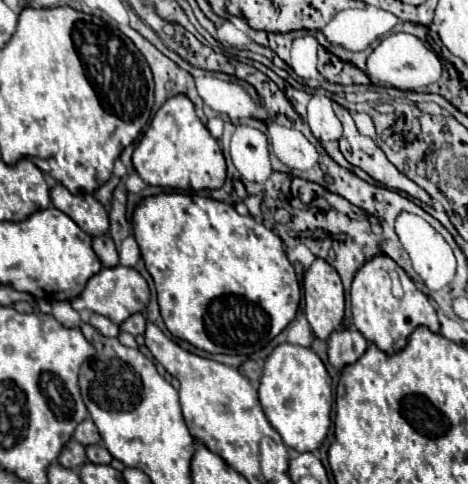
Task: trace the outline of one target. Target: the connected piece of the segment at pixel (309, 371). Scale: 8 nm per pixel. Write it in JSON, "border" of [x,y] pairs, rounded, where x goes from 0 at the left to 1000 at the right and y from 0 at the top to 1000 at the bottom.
{"border":[[[600,709],[592,713],[566,742],[562,754],[562,775],[553,787],[553,833],[562,841],[562,853],[571,857],[575,874],[583,878],[583,886],[600,899],[605,915],[635,932],[647,936],[647,928],[656,932],[673,932],[686,911],[694,907],[703,878],[707,878],[707,829],[712,829],[712,812],[707,812],[707,779],[690,754],[690,746],[677,738],[677,729],[660,717],[643,717],[643,713],[622,713],[622,709]]]}

